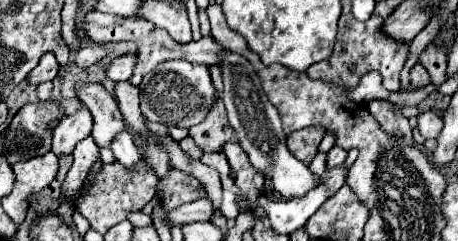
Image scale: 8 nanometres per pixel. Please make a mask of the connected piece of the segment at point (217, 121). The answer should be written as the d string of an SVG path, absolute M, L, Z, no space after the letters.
M217 96L205 120L189 128L189 136L203 152L219 152L223 148L223 140L235 140L235 132L227 122L227 112L221 96Z

